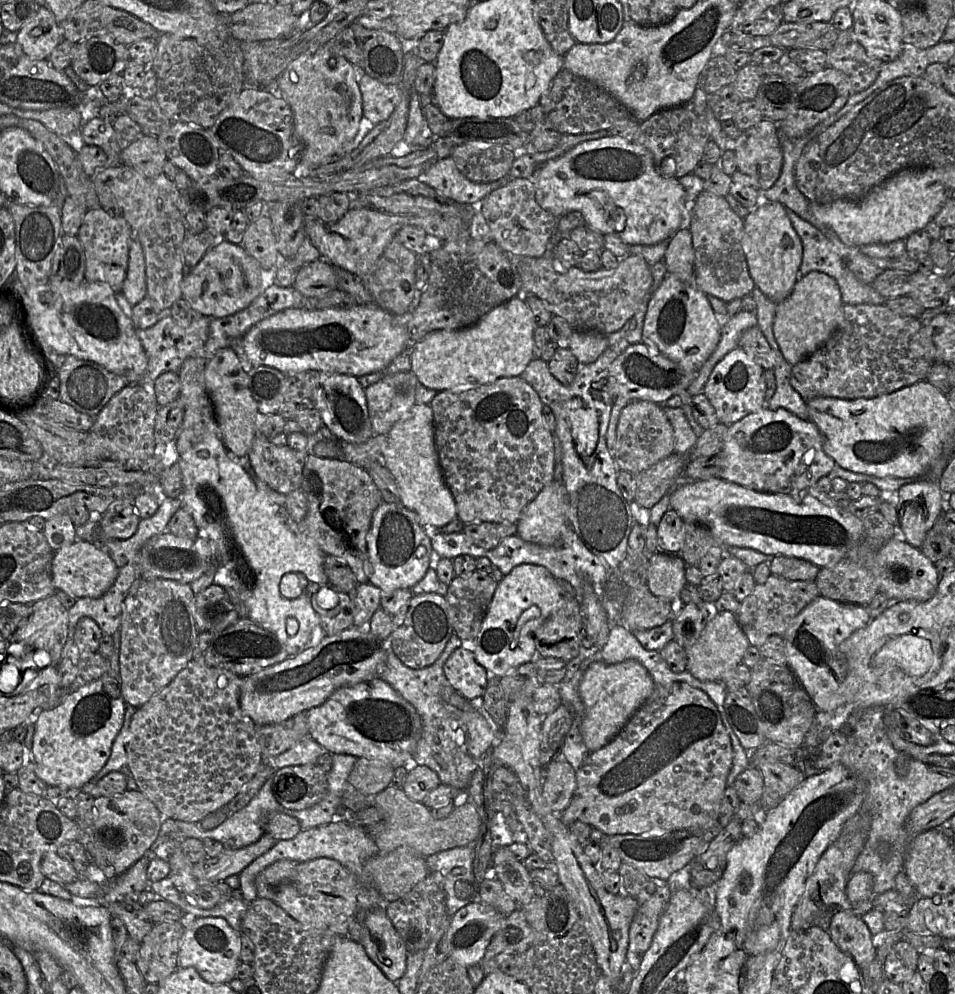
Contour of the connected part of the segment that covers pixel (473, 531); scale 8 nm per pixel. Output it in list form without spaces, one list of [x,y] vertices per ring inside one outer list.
[[[469,523],[465,524],[462,532],[470,537],[474,544],[485,550],[496,548],[506,537],[516,535],[516,523]]]

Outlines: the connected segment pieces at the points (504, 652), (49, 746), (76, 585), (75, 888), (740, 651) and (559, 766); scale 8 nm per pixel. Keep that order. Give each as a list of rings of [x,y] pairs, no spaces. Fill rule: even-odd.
[[[521,564],[504,576],[497,585],[488,612],[475,638],[475,660],[493,677],[503,677],[511,670],[536,658],[534,633],[550,617],[564,598],[557,580],[544,567]]]
[[[105,673],[35,717],[31,757],[36,775],[48,786],[80,789],[106,764],[120,732],[126,702],[117,680]]]
[[[76,540],[55,551],[52,562],[52,580],[56,590],[75,598],[98,598],[105,594],[118,576],[118,569],[108,552],[93,542]]]
[[[142,856],[125,873],[109,882],[97,883],[78,878],[75,882],[60,885],[72,895],[97,899],[101,905],[107,906],[119,900],[138,902],[142,891],[152,890],[152,882],[147,878],[150,861],[149,856]]]
[[[729,611],[718,612],[708,622],[699,639],[690,647],[685,648],[687,671],[701,681],[722,682],[725,675],[742,663],[749,646],[749,641],[739,625],[736,615]]]
[[[566,760],[552,761],[543,772],[543,796],[553,812],[562,812],[577,787],[576,771]]]

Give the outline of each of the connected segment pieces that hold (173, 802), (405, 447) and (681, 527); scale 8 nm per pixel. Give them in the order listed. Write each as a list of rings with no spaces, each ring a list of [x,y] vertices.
[[[195,659],[191,660],[175,678],[149,701],[137,708],[129,730],[127,743],[128,765],[140,790],[160,811],[163,818],[172,818],[185,822],[199,823],[207,815],[227,805],[241,789],[253,778],[261,764],[264,763],[258,742],[256,724],[245,715],[240,707],[240,689],[243,677],[223,668],[207,666]]]
[[[415,404],[391,428],[387,434],[383,463],[397,482],[400,503],[415,512],[422,525],[442,527],[457,517],[456,503],[439,463],[434,437],[434,416],[430,404]]]
[[[669,509],[657,526],[658,549],[669,554],[680,554],[685,540],[685,522]]]

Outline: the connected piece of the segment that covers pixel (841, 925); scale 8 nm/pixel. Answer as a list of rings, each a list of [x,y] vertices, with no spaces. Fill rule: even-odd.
[[[835,913],[830,919],[828,932],[833,942],[854,960],[859,969],[876,958],[876,938],[872,937],[861,917],[854,913]]]

